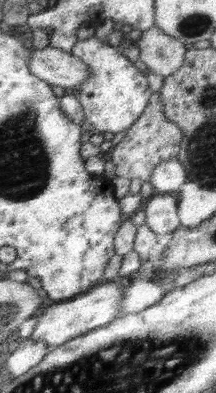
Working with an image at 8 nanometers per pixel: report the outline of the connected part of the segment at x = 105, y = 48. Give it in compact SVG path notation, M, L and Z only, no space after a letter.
M96 36L81 40L72 52L88 63L92 71L90 80L76 90L88 115L87 125L101 134L125 132L125 127L131 127L141 111L147 109L147 101L154 94L147 87L147 77L117 47Z

